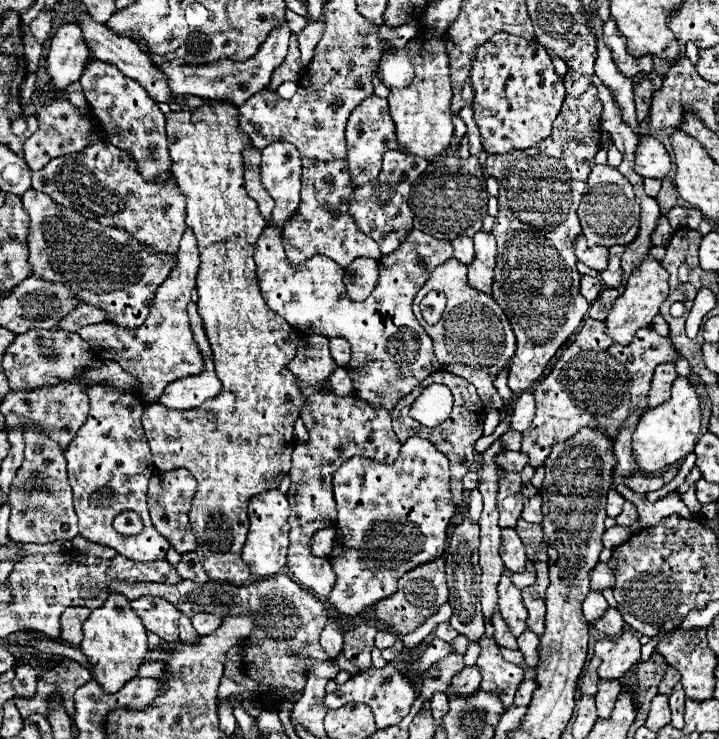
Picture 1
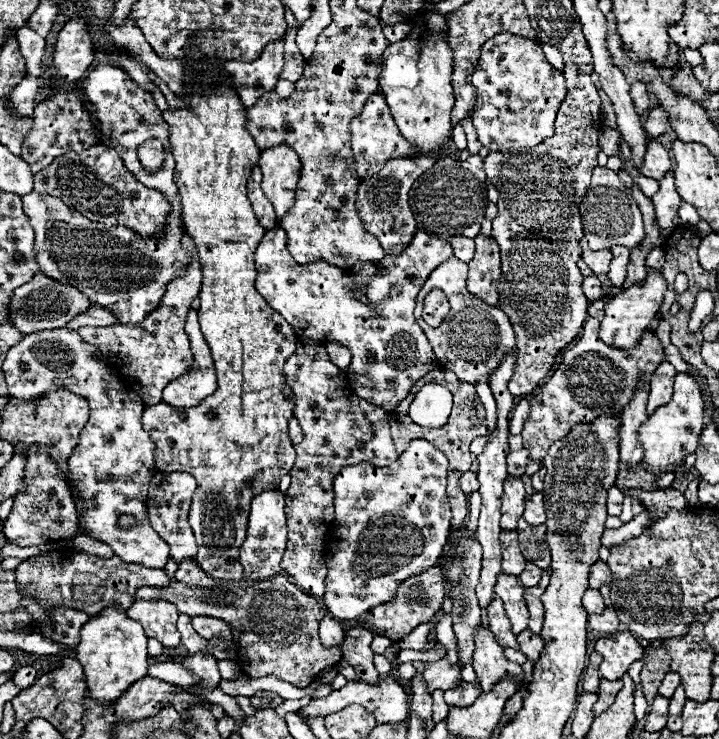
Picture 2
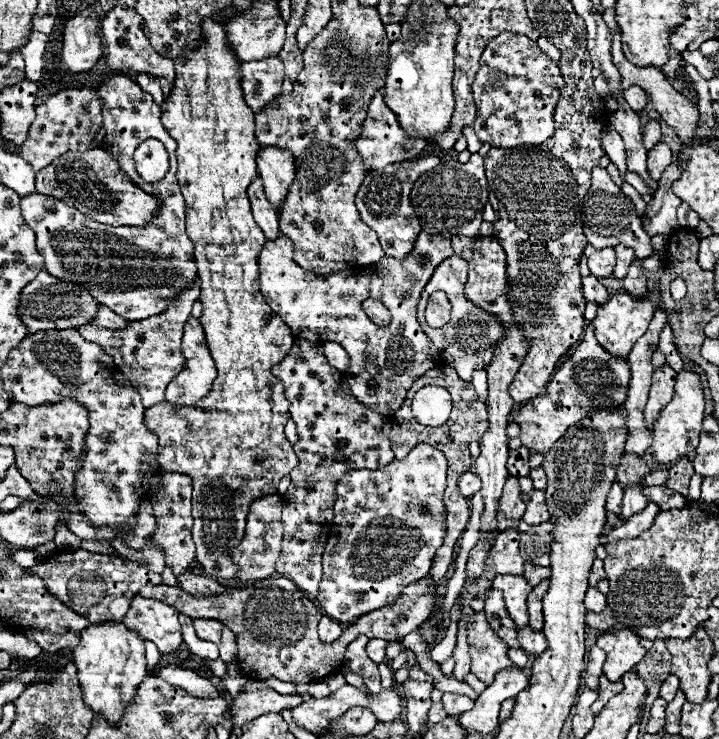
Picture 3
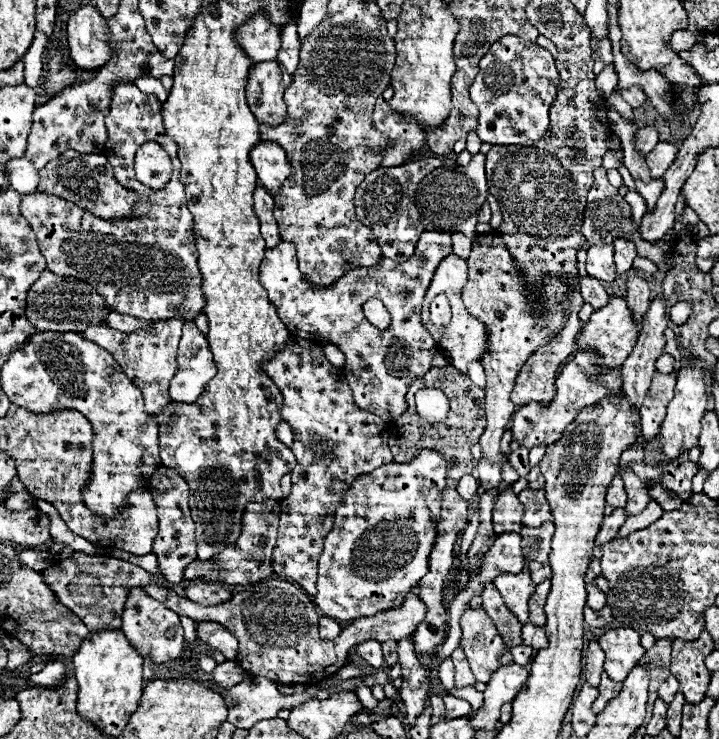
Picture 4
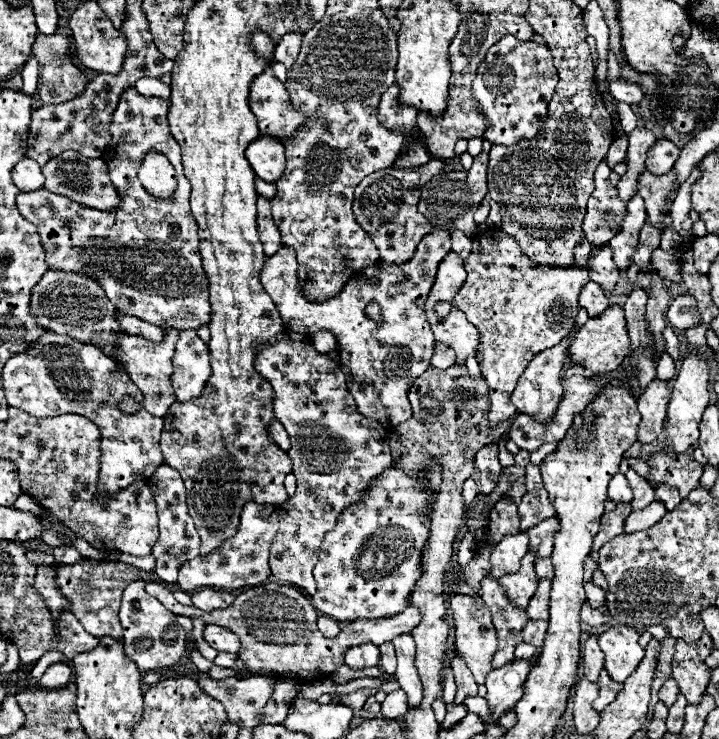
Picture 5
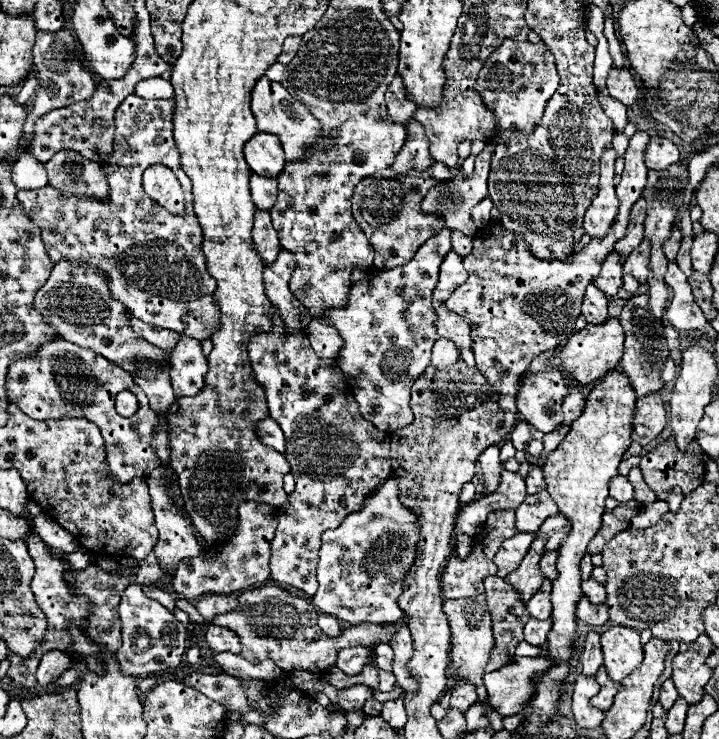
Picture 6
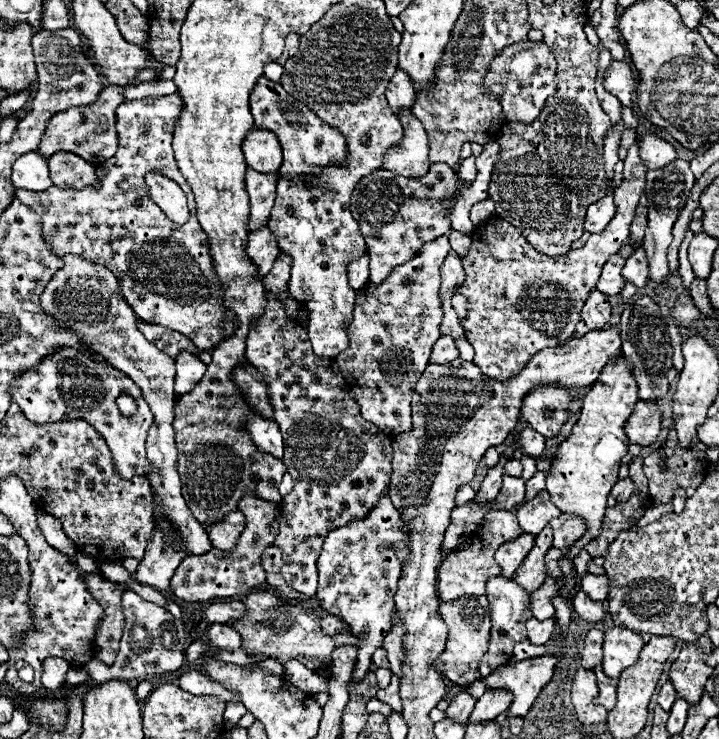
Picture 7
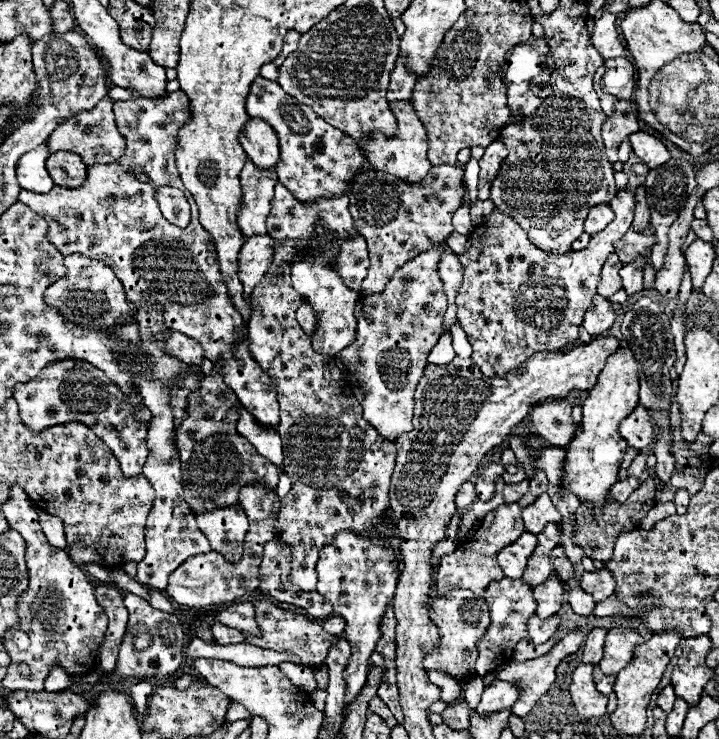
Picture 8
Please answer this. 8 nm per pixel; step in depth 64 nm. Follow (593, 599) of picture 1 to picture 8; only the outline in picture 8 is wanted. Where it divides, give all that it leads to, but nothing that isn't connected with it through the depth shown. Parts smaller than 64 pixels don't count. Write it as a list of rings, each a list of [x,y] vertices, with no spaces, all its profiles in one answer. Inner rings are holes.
[[[596,568],[592,572],[582,574],[580,586],[584,592],[592,594],[596,602],[602,602],[606,598],[610,598],[616,590],[616,580],[612,576],[612,572],[608,568]]]

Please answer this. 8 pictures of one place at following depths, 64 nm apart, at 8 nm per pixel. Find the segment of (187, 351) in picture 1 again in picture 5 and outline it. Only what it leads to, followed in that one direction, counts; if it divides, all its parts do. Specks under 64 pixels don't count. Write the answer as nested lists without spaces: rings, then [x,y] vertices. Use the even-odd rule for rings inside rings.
[[[168,328],[164,342],[154,344],[142,336],[118,336],[118,348],[116,348],[116,360],[126,368],[128,376],[132,378],[132,382],[144,392],[144,402],[142,406],[154,414],[154,416],[164,416],[170,408],[172,402],[176,402],[176,396],[172,396],[172,384],[170,384],[170,376],[172,376],[172,354],[176,348],[176,340],[178,340],[178,330]]]

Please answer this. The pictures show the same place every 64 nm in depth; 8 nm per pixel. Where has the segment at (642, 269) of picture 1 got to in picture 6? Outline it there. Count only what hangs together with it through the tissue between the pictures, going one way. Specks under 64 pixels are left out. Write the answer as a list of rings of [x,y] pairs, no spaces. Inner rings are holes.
[[[606,320],[604,324],[588,324],[578,334],[572,334],[564,346],[538,354],[532,360],[530,368],[520,376],[518,384],[522,384],[522,378],[528,376],[530,372],[544,372],[544,368],[556,368],[558,372],[562,372],[566,380],[576,380],[580,384],[592,384],[598,378],[602,378],[604,372],[618,366],[622,352],[624,352],[624,332],[618,320]]]

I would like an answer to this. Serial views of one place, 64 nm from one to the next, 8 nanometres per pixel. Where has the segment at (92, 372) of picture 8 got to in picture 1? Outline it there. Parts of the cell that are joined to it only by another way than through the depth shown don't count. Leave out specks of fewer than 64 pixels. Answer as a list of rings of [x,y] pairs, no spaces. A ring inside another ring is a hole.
[[[28,330],[16,336],[14,344],[4,354],[4,374],[8,376],[10,390],[20,388],[44,388],[44,384],[60,384],[60,380],[74,380],[84,368],[96,360],[94,348],[74,332],[64,330]],[[88,384],[86,392],[90,396],[90,418],[76,434],[74,444],[70,444],[66,450],[68,478],[74,490],[74,508],[80,518],[80,536],[88,538],[90,542],[110,546],[128,560],[164,560],[170,544],[156,532],[146,508],[148,480],[154,472],[154,464],[148,438],[140,422],[144,402],[136,394],[120,392],[118,388],[106,384]],[[100,490],[110,490],[112,498],[96,504],[94,500],[90,500],[90,496]],[[128,510],[140,514],[144,522],[144,530],[136,536],[124,536],[112,528],[112,520],[120,512]]]

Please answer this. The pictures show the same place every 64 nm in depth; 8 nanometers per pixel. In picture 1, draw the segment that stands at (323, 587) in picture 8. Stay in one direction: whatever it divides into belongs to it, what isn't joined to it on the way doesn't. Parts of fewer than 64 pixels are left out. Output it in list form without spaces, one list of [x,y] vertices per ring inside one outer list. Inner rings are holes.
[[[412,436],[402,444],[400,456],[394,464],[380,464],[362,456],[354,456],[344,462],[334,474],[334,500],[338,508],[336,544],[332,556],[328,556],[336,582],[328,594],[328,602],[338,616],[358,616],[376,602],[396,592],[396,582],[404,572],[410,572],[418,564],[436,560],[446,546],[446,532],[454,516],[454,502],[450,498],[450,470],[448,458],[436,450],[436,446],[424,438]]]

